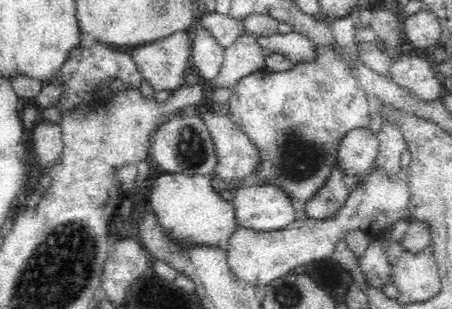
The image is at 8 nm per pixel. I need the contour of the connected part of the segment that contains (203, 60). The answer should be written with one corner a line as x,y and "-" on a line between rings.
198,23
198,31
194,37
194,53
192,65
196,67
200,81
210,83
222,69
224,63
224,49
226,43
216,43
216,39

